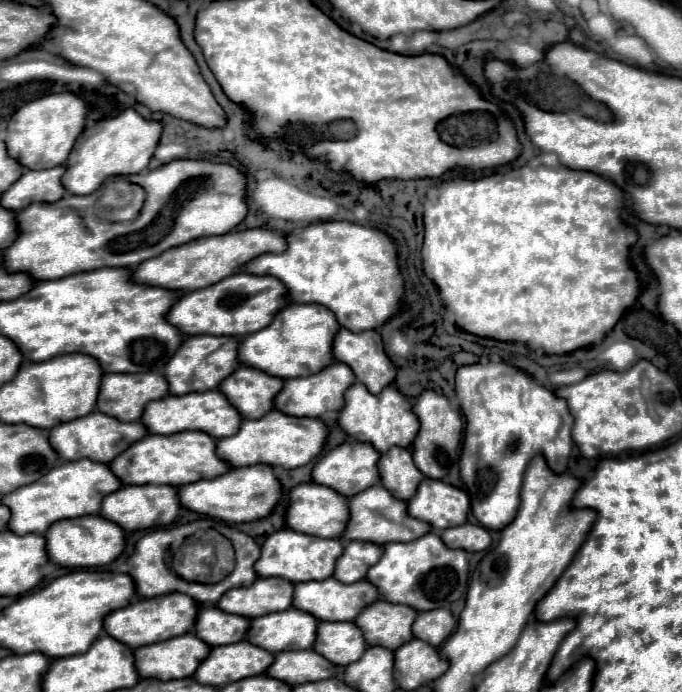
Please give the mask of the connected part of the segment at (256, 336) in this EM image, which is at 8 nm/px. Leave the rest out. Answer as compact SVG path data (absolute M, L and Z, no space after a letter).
M289 303L277 311L277 315L267 327L247 335L241 341L237 359L241 365L259 369L267 375L281 379L311 375L321 371L321 367L333 363L331 347L333 347L333 335L337 331L339 331L339 323L329 309L315 303L305 303L305 305Z

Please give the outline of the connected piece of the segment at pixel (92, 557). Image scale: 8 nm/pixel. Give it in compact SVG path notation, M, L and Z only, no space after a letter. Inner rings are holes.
M85 515L77 519L63 519L57 521L45 531L45 549L49 561L69 567L69 569L83 569L83 567L101 567L115 561L125 549L123 529L117 527L113 521L101 515Z

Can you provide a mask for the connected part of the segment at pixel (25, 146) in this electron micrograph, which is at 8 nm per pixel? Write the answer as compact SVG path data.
M55 93L23 105L7 125L7 155L27 169L51 169L65 163L69 151L83 131L85 103L73 93Z

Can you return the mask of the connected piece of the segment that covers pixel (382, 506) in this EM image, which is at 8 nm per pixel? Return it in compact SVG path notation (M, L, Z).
M377 483L349 499L349 523L341 535L341 541L369 541L375 545L385 545L393 541L407 543L419 539L429 531L431 527L427 523L421 523L419 519L405 515L405 501L395 499L385 487Z

